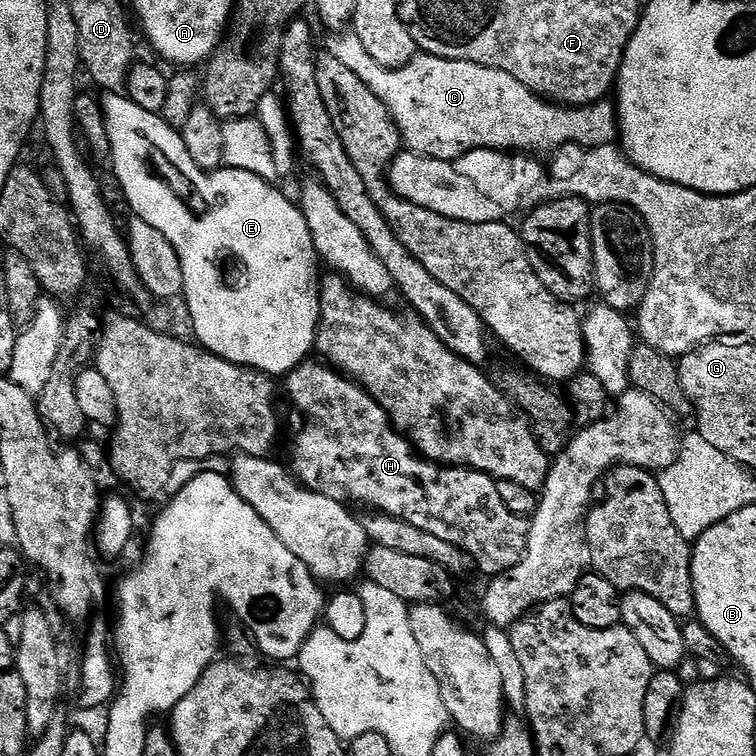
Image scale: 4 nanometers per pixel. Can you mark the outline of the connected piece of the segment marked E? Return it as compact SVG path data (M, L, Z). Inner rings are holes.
M104 92L100 100L100 109L106 118L106 134L110 138L110 165L116 171L116 180L128 199L132 216L142 218L142 222L150 222L154 230L166 237L166 242L174 250L180 263L180 273L184 283L182 304L188 307L188 316L192 319L192 332L197 336L199 347L206 352L213 352L224 360L241 364L244 368L255 368L257 372L266 372L273 378L287 377L299 364L304 363L313 355L316 346L316 327L320 321L320 281L322 279L321 265L318 263L316 247L310 238L310 226L306 226L306 218L295 203L283 197L275 183L268 183L262 177L250 174L246 170L225 168L223 166L214 172L203 172L190 158L190 150L186 150L183 135L177 129L171 128L158 112L142 110L138 102L134 102L124 92Z

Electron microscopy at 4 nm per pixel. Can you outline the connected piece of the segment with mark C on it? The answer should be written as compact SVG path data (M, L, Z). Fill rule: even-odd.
M344 30L337 40L332 40L326 49L327 55L338 58L342 66L354 70L366 86L390 110L393 122L398 126L403 147L439 160L458 160L479 148L511 150L525 154L552 152L563 144L581 144L581 149L597 148L613 143L618 136L618 108L615 103L601 102L583 106L561 106L551 100L542 100L522 82L510 78L502 70L478 66L474 62L458 62L427 54L417 54L404 68L383 68L366 54L366 46L356 36L355 31Z

